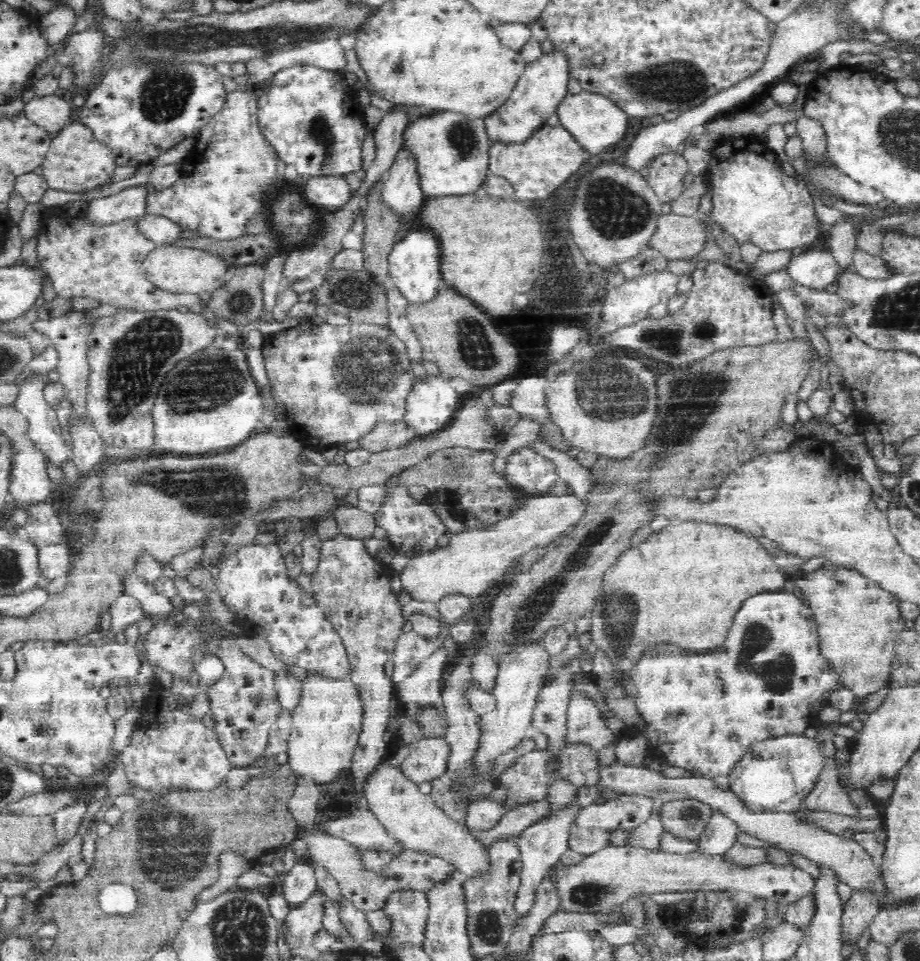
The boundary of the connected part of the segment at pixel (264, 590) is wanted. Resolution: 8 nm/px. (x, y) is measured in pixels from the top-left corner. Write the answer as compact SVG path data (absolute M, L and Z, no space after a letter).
M250 543L238 548L218 564L218 570L220 574L215 579L218 594L226 611L234 614L236 625L242 627L245 636L265 639L276 658L288 666L296 665L307 672L320 673L323 677L351 677L350 660L341 637L317 606L313 593L306 592L296 579L288 576L288 567L278 543L268 546Z

